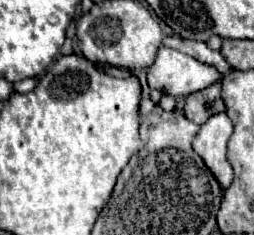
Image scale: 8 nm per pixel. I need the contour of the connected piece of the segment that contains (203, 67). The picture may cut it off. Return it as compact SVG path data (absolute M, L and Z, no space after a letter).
M164 46L158 50L156 62L148 68L150 88L162 90L170 96L188 96L212 86L220 78L222 76L214 66Z

